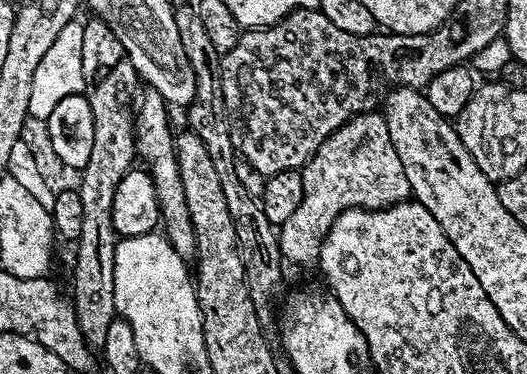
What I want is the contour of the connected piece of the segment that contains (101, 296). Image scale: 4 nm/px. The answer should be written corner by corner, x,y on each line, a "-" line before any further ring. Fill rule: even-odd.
90,17
90,22
83,25
83,95
91,106
92,119
94,120
94,140
90,159
80,171
81,187
77,190
77,198
81,201
81,231
77,234
77,255
73,258
73,294
71,301
73,311
79,320
79,332
83,332
86,343
93,348
101,348
113,319
118,317
115,304
115,252
119,235
115,232
111,220
111,204
115,202
115,188
119,180
134,165
137,153
137,141
133,135
133,120
135,106
129,102
129,93
133,85
138,85
137,73
133,71
131,60
125,55
123,44
111,32
111,28
100,18

